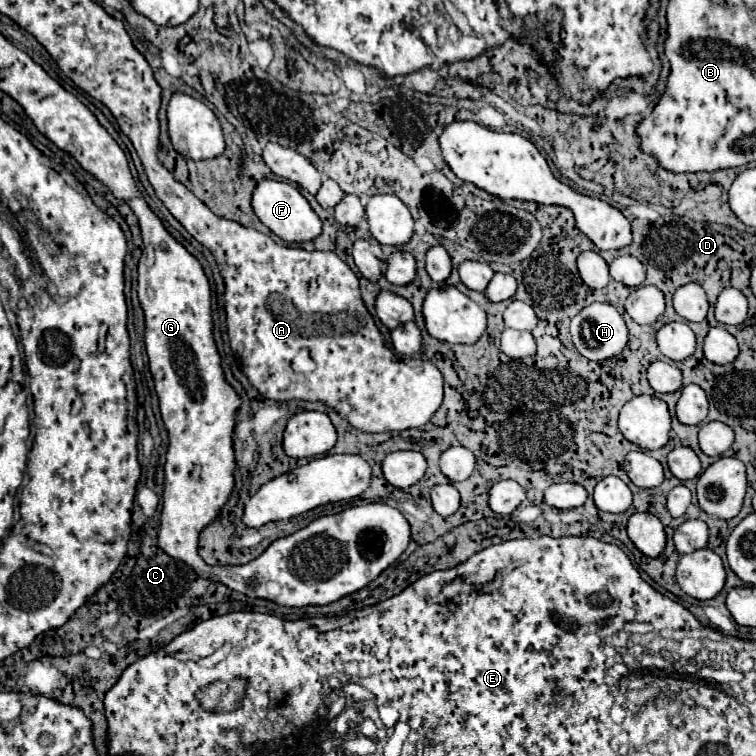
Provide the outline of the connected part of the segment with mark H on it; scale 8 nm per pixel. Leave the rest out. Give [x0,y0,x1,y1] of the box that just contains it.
[571,302,627,360]

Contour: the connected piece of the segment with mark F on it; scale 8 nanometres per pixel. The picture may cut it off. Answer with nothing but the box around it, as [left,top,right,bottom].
[251,180,321,242]

